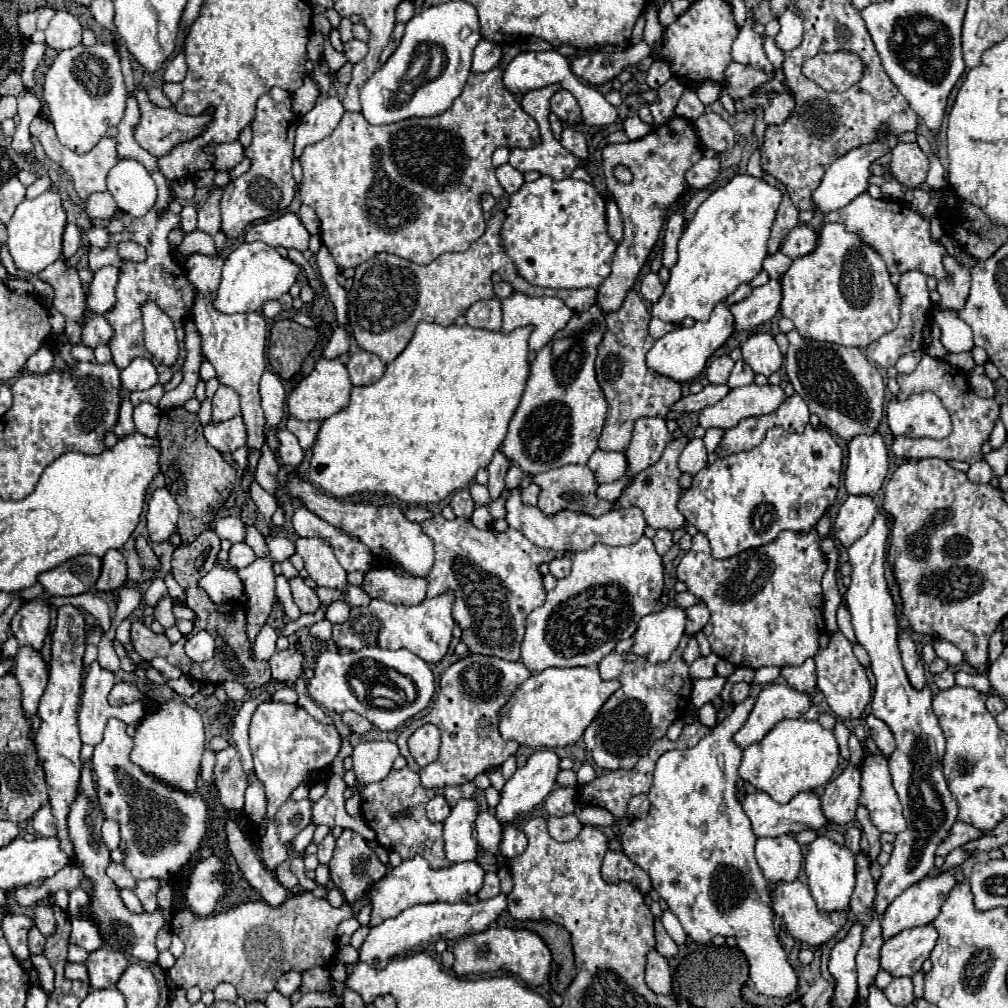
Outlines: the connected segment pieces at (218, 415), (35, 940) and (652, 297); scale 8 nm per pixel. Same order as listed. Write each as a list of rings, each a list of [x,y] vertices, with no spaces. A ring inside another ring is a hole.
[[[220,386],[212,398],[212,420],[224,422],[240,414],[240,400],[228,386]]]
[[[32,926],[30,932],[28,932],[28,948],[30,948],[30,952],[32,952],[32,954],[42,954],[45,941],[45,937],[41,934],[38,928]]]
[[[650,272],[650,274],[646,274],[646,276],[642,278],[642,282],[640,282],[640,294],[644,296],[646,302],[656,304],[656,302],[660,300],[662,292],[664,292],[664,286],[662,286],[658,274]]]

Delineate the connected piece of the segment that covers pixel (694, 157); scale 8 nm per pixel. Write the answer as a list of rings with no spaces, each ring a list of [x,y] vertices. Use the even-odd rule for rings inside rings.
[[[672,116],[666,124],[654,128],[648,136],[640,140],[630,140],[626,144],[610,144],[602,150],[602,166],[608,184],[624,220],[624,238],[618,244],[612,260],[612,272],[598,288],[598,304],[608,312],[616,312],[626,298],[626,292],[634,286],[640,276],[642,266],[646,264],[654,244],[658,242],[660,230],[668,216],[668,208],[686,192],[686,170],[702,158],[702,142],[696,134],[696,128],[690,120],[682,116]],[[616,164],[624,164],[634,174],[630,184],[620,184],[612,170]]]

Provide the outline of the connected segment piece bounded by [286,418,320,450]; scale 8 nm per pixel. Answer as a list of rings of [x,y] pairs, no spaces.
[[[288,418],[286,428],[300,440],[300,446],[304,450],[308,450],[308,448],[312,448],[312,444],[316,440],[316,434],[320,430],[320,422],[302,422],[296,418]]]

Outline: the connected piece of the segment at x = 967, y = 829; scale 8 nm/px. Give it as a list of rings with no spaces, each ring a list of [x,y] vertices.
[[[956,822],[952,826],[952,830],[948,832],[948,836],[936,848],[936,856],[948,856],[954,848],[960,848],[962,844],[966,844],[966,842],[978,838],[978,836],[982,836],[982,832],[978,828],[972,828],[972,826],[964,824],[964,822]]]

